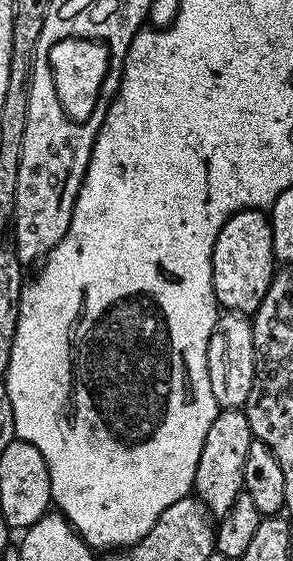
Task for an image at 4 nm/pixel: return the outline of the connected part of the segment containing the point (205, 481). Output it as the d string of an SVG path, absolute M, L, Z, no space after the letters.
M219 410L216 421L212 421L212 429L208 429L208 437L204 437L204 449L200 449L198 454L193 490L193 494L206 506L211 516L221 517L228 513L228 509L232 509L236 497L244 489L244 461L248 457L251 442L250 422L245 410Z

